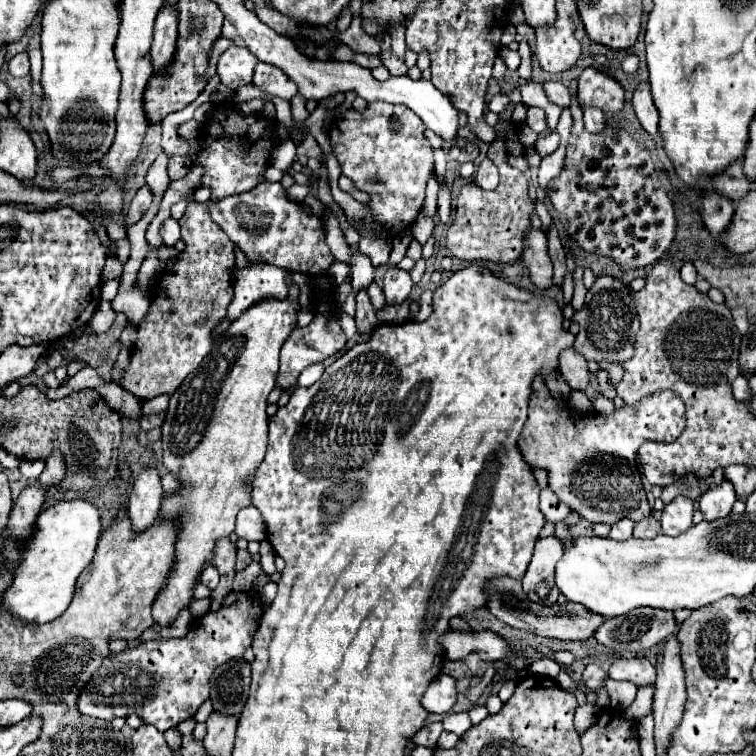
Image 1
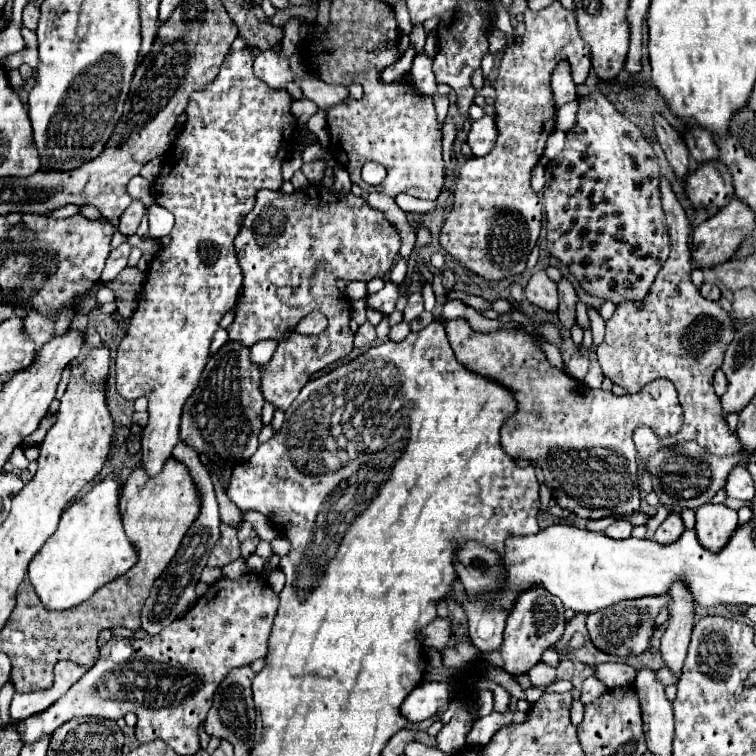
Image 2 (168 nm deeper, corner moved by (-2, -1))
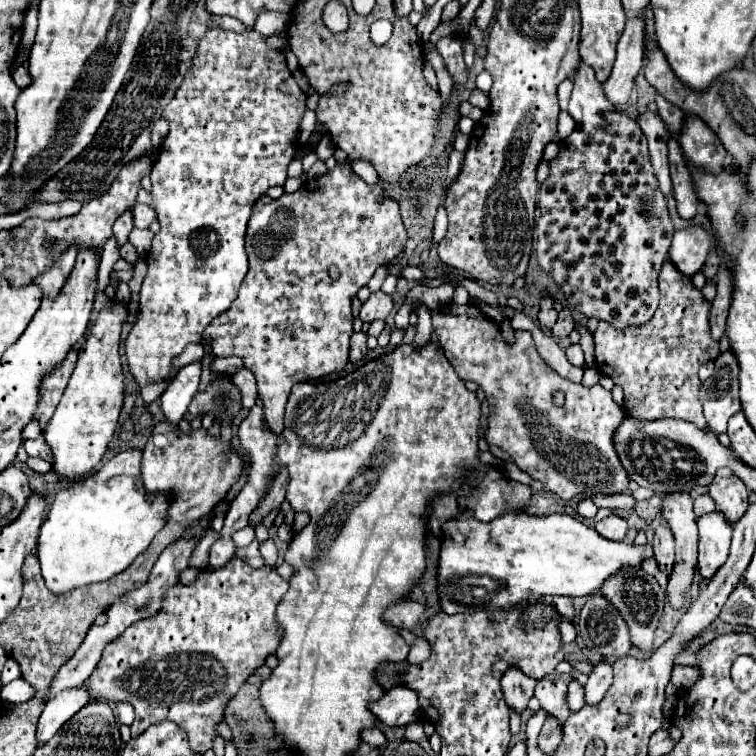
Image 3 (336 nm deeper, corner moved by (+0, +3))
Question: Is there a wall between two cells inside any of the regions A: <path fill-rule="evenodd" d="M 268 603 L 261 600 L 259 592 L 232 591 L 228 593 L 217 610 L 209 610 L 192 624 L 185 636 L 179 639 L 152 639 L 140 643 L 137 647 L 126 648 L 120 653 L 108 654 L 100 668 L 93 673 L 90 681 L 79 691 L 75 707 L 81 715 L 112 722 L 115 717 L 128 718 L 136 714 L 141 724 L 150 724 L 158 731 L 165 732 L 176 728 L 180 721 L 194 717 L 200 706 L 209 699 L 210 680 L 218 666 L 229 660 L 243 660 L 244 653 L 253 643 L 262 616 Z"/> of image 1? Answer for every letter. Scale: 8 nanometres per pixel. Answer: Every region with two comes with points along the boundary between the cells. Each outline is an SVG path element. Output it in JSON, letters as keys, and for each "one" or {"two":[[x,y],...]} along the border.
{"A":"one"}

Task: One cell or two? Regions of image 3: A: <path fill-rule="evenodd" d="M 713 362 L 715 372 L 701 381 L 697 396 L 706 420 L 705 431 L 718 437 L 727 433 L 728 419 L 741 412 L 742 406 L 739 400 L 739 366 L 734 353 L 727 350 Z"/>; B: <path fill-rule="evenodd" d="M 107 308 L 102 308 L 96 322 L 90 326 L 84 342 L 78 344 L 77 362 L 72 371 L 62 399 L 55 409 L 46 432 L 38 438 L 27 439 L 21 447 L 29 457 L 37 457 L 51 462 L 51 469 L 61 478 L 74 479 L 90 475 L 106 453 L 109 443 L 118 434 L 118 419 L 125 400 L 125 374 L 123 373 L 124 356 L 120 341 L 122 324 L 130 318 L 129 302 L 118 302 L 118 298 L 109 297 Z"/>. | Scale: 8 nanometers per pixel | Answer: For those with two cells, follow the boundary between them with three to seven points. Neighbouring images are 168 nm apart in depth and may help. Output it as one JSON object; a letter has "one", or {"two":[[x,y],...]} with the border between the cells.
{"A":"one","B":{"two":[[43,435],[45,442],[50,448],[51,461]]}}

